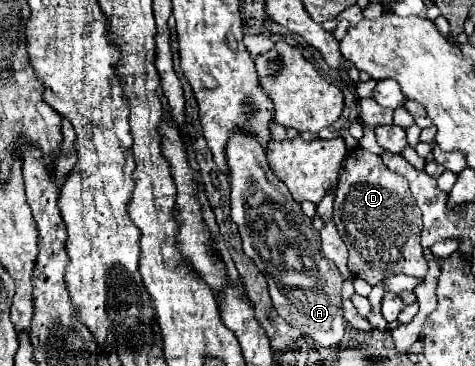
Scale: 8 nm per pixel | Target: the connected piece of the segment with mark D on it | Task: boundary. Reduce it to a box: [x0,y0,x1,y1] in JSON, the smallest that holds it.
[334,148,428,286]

